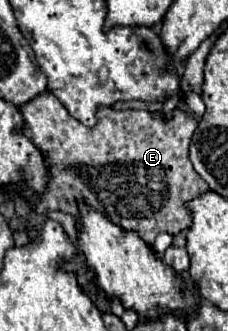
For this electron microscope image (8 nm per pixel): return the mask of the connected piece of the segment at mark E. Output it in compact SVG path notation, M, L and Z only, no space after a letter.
M42 93L30 103L20 107L22 117L24 117L24 133L32 137L34 145L44 149L48 155L50 171L52 171L52 181L42 195L42 199L34 205L38 213L48 213L48 211L64 211L70 215L76 215L76 199L84 197L94 209L104 213L110 221L124 229L138 231L144 241L150 245L154 243L156 235L166 231L170 235L176 235L192 225L192 215L190 209L186 207L188 201L204 195L208 191L208 183L194 171L188 149L190 141L196 129L194 117L184 111L176 109L170 121L162 121L156 113L150 111L136 111L136 109L100 109L98 113L98 125L96 129L88 129L80 125L66 109L64 105L52 95L52 93Z

